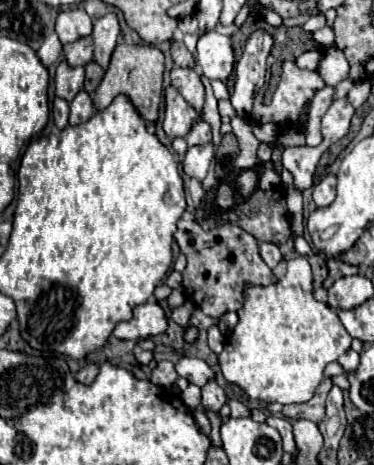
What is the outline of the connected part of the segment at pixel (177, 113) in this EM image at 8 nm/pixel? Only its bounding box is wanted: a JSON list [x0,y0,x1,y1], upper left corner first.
[164,86,196,138]

